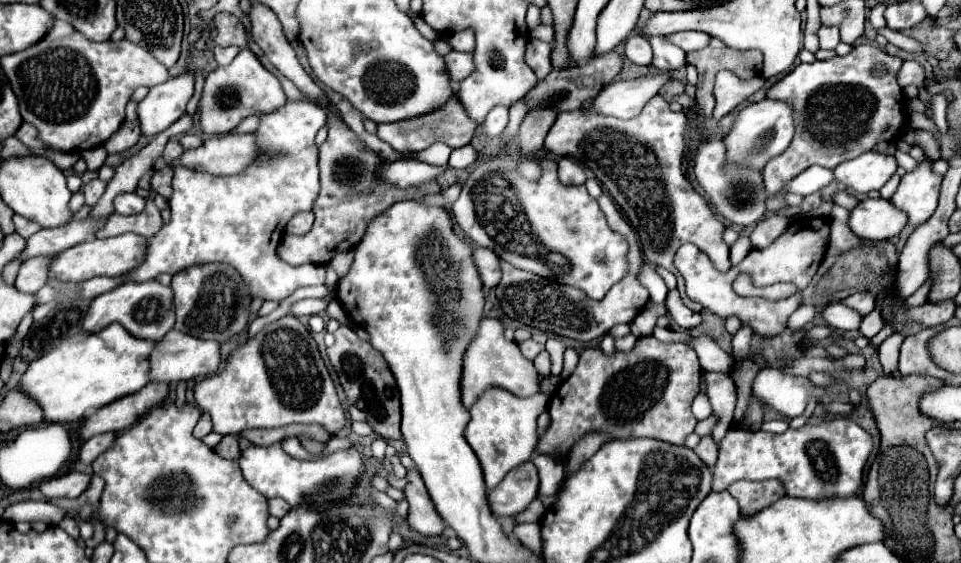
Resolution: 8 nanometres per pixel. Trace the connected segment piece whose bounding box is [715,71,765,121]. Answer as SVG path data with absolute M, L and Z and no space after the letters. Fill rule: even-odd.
M721 71L715 81L715 99L717 99L715 119L719 121L723 115L727 115L745 99L749 99L755 91L763 87L763 83L765 83L763 77L743 81L743 79L737 79L737 75L731 71Z

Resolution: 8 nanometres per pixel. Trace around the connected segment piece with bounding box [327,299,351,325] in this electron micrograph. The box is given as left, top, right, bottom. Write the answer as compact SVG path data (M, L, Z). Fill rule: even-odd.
M333 299L333 301L329 303L329 307L327 307L327 315L333 317L333 319L337 319L341 325L351 325L349 317L345 315L345 311L343 311L343 307L341 307L341 303L339 303L337 299Z

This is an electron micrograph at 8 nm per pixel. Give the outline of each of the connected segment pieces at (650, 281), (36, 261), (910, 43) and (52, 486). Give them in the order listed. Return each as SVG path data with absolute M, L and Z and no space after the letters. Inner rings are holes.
M645 265L641 269L641 283L645 283L645 287L649 289L649 295L651 295L651 301L657 303L657 305L663 305L665 303L665 297L667 297L667 287L663 283L663 279L655 273L655 269L651 265Z
M39 255L39 257L27 259L19 269L15 287L23 293L31 293L31 295L37 293L49 279L49 265L53 257L55 255Z
M888 27L877 30L877 33L884 36L889 43L912 53L924 54L921 44L915 39L908 37L901 32L893 31Z
M71 471L67 475L61 475L61 477L53 477L53 479L47 479L39 485L41 493L47 497L47 499L55 499L55 497L79 497L91 483L91 475L85 475L85 473L79 473L79 471Z

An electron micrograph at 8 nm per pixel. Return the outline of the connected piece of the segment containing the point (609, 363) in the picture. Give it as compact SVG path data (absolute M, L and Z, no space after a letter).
M653 335L639 337L635 347L627 353L615 351L611 355L603 353L599 347L589 347L579 355L579 365L573 375L563 381L549 403L551 425L537 445L537 453L565 459L571 447L591 429L601 429L609 433L611 439L627 437L653 437L673 445L683 445L685 437L693 433L697 419L691 413L691 403L699 393L701 367L695 351L685 343L663 343Z

